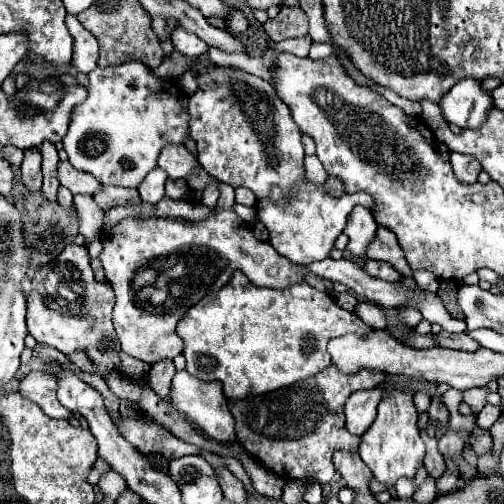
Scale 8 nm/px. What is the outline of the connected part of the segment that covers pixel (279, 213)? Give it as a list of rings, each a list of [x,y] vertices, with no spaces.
[[[305,175],[297,183],[297,191],[285,195],[279,187],[273,187],[271,195],[267,199],[259,199],[255,205],[257,219],[267,227],[269,231],[269,243],[297,265],[309,265],[313,261],[327,259],[335,239],[343,233],[347,217],[355,205],[367,205],[373,209],[373,197],[365,193],[353,193],[347,197],[331,197],[325,187],[317,187],[311,183]]]

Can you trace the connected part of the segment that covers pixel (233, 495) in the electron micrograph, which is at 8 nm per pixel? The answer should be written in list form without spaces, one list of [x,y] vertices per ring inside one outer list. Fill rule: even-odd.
[[[215,467],[215,469],[217,469],[217,481],[221,483],[225,499],[229,499],[231,503],[243,503],[245,489],[243,489],[241,481],[225,467]]]

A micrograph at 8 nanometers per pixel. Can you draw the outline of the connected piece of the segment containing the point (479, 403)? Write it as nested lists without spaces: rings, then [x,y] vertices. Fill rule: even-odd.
[[[489,381],[489,385],[487,387],[483,387],[483,389],[467,389],[463,395],[465,395],[465,403],[471,407],[471,411],[473,413],[479,413],[481,411],[481,407],[485,405],[485,393],[487,391],[497,391],[497,385],[493,385],[493,381]]]

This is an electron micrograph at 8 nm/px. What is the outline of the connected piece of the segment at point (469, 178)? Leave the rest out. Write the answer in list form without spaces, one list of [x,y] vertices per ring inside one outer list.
[[[451,153],[451,167],[455,171],[455,177],[465,185],[477,183],[477,175],[481,173],[481,165],[477,163],[477,159],[463,153]]]

